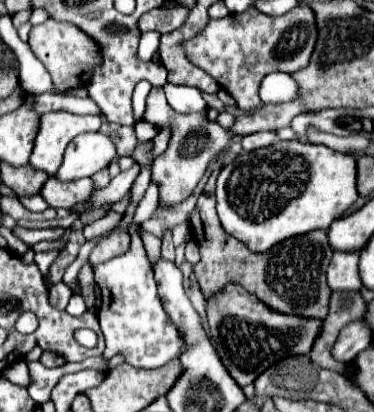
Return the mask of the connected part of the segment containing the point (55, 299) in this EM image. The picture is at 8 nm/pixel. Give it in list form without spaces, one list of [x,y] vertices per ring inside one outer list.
[[[59,281],[59,283],[51,285],[51,289],[49,289],[49,303],[51,303],[53,307],[57,307],[57,309],[65,309],[71,295],[73,295],[73,293],[71,293],[69,285],[65,285],[63,281]]]

